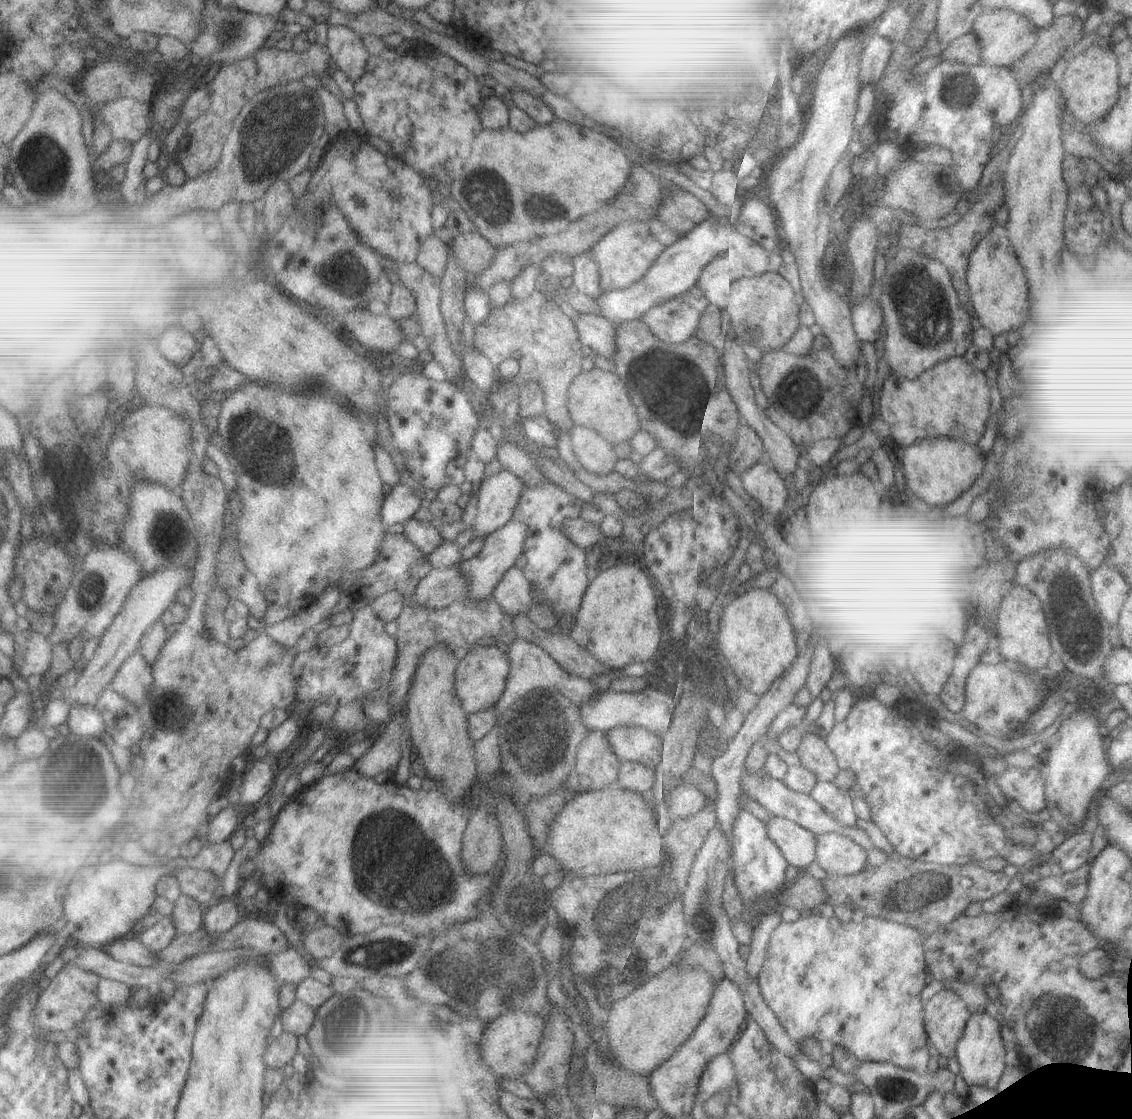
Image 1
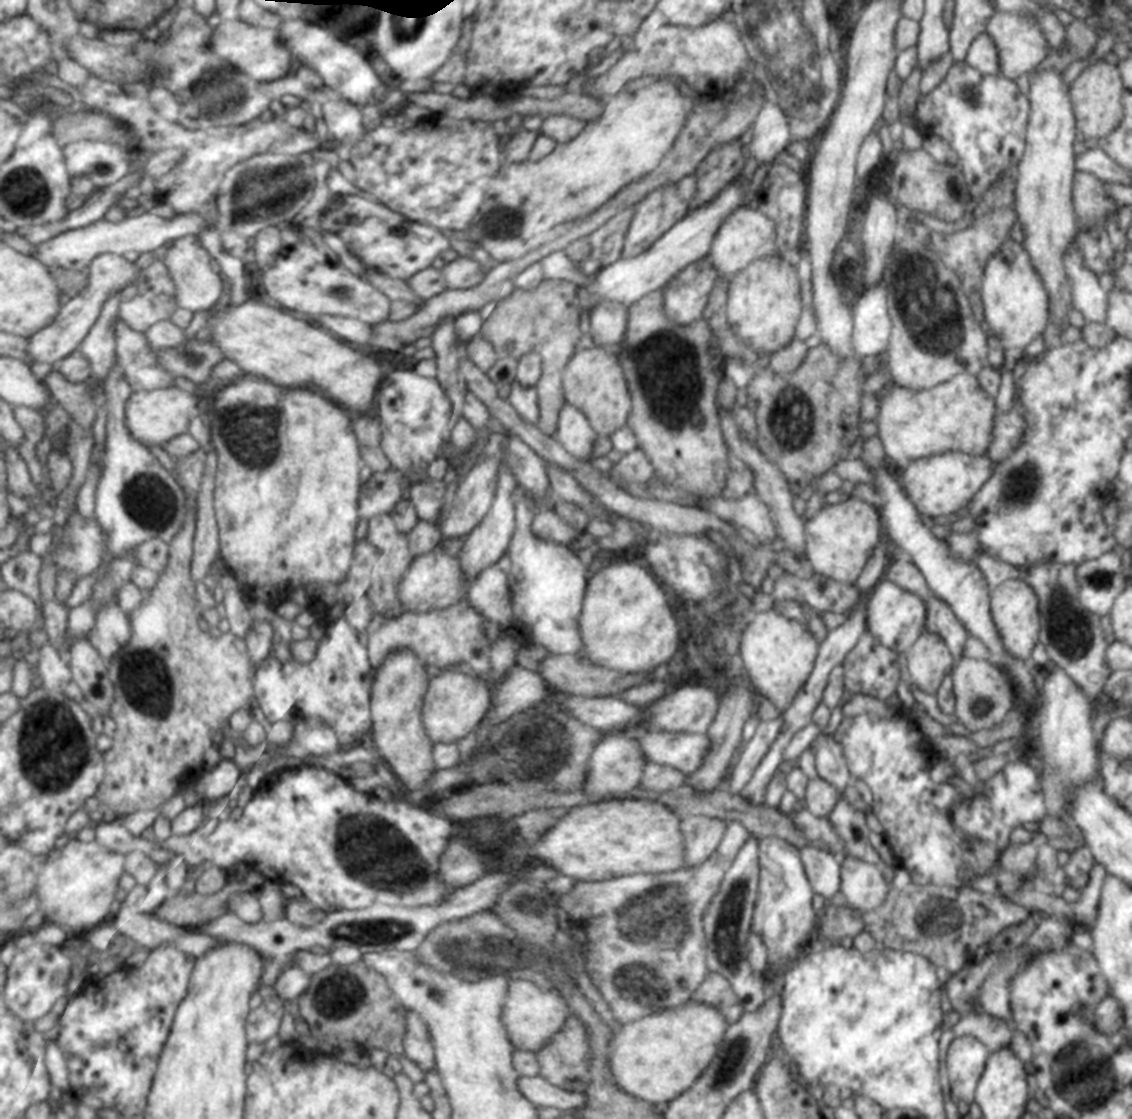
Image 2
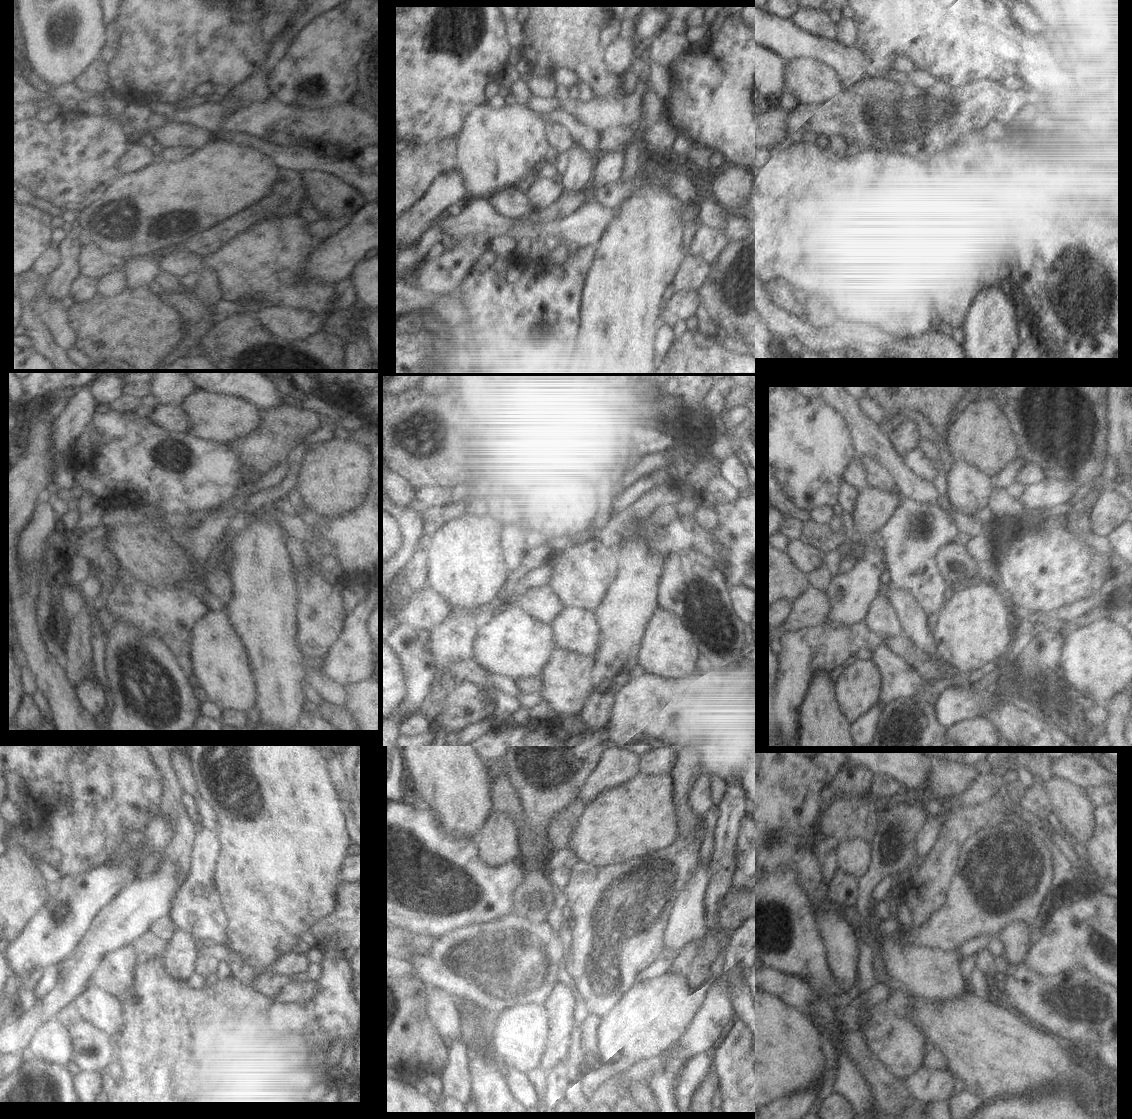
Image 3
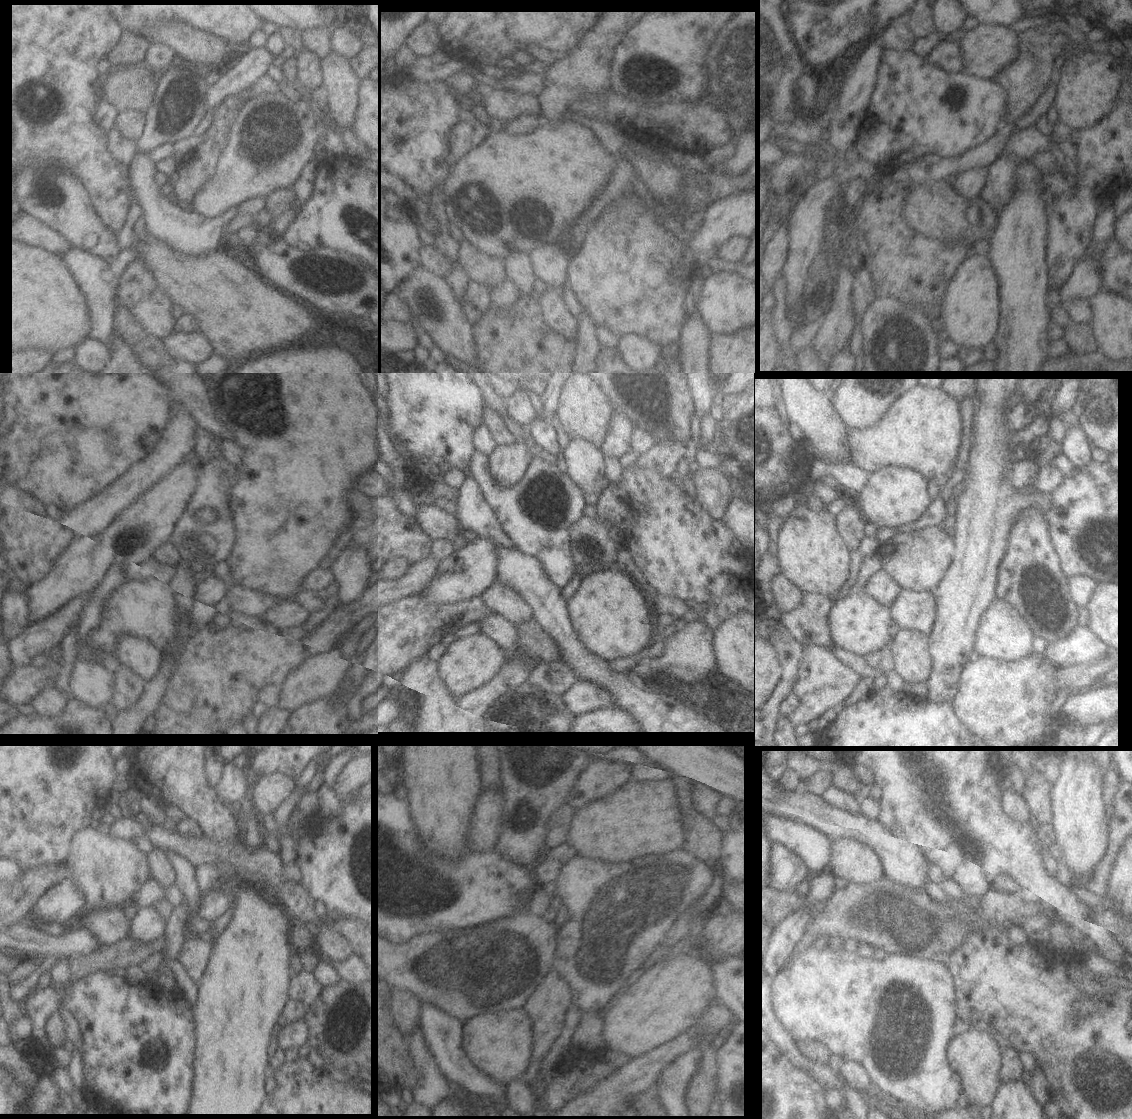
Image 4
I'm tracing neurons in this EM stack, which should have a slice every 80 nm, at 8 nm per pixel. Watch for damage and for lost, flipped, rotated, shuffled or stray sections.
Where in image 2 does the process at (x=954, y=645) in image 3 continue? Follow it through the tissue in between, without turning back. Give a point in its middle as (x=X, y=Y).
(x=628, y=625)

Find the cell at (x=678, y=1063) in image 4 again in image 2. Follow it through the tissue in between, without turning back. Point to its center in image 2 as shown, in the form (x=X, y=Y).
(x=744, y=1113)

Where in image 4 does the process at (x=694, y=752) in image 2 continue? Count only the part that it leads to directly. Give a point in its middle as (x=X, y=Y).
(x=607, y=726)

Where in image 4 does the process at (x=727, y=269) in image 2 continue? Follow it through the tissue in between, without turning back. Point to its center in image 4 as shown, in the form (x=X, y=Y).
(x=727, y=303)

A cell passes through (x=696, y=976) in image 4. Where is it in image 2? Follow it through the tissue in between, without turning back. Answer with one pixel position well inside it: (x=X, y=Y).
(x=658, y=1056)

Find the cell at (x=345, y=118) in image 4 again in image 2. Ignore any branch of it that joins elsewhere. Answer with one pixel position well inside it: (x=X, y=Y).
(x=343, y=119)

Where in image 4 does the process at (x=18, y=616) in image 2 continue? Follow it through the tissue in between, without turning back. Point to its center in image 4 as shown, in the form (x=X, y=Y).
(x=16, y=614)

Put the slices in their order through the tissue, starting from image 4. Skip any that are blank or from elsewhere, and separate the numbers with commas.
4, 3, 1, 2

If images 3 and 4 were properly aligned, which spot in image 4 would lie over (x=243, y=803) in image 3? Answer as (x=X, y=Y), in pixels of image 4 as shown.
(x=263, y=425)

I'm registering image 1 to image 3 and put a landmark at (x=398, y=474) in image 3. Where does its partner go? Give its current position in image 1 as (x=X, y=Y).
(x=781, y=432)

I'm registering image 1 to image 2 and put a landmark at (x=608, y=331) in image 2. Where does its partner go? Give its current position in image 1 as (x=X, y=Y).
(x=609, y=351)

